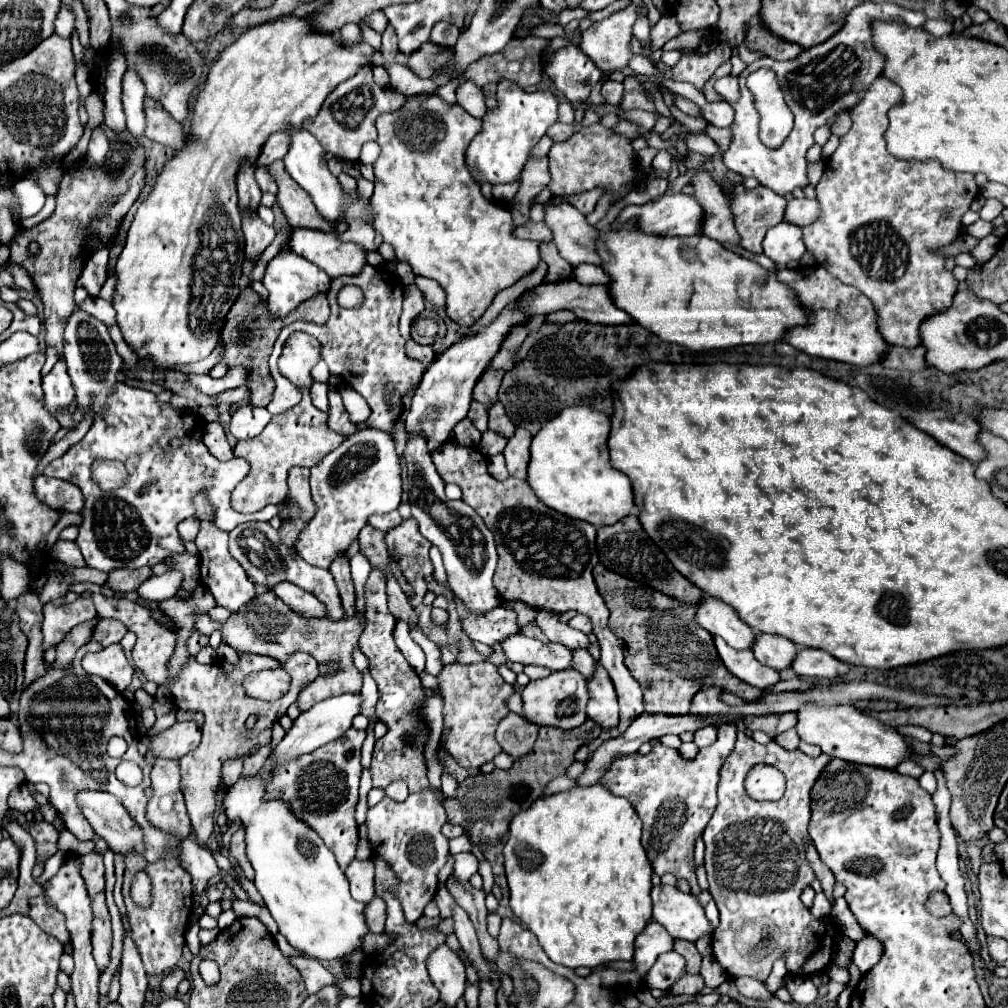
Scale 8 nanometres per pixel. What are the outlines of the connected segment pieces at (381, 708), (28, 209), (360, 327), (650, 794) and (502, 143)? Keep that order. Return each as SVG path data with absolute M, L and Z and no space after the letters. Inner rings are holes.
M371 572L365 584L365 632L361 634L359 648L369 658L371 676L379 686L379 702L377 702L377 716L387 726L387 734L375 742L373 758L371 758L371 776L373 786L387 788L395 780L403 780L409 784L409 792L423 792L429 790L437 794L439 800L443 800L443 792L435 790L427 780L427 768L423 750L429 740L429 726L425 718L421 716L421 702L427 698L425 688L417 676L417 672L409 666L409 662L403 658L401 650L395 644L393 628L395 618L387 608L387 596L385 596L385 576L381 572Z
M21 180L21 184L15 184L11 190L15 196L17 208L19 208L19 218L35 216L45 204L45 196L43 196L41 188L37 188L37 184L33 184L33 180Z
M365 264L359 274L333 278L329 284L329 290L327 290L327 300L331 307L331 316L325 324L319 326L313 322L299 320L281 330L281 334L273 346L273 352L269 356L269 368L271 368L271 378L275 380L275 392L273 392L271 402L267 404L267 410L271 414L279 414L281 410L289 410L291 406L295 406L301 400L301 392L297 388L293 388L293 384L289 384L289 380L285 380L277 368L277 358L281 354L281 348L283 348L287 336L301 330L301 332L315 336L323 344L321 356L327 362L329 372L333 376L339 376L347 386L351 386L365 398L365 402L371 408L371 416L365 422L367 428L379 428L379 430L387 432L391 438L395 438L397 422L405 412L403 400L419 384L419 380L425 372L425 364L421 360L415 360L405 354L405 344L403 344L403 338L397 328L399 314L401 314L401 302L403 302L403 286L387 270ZM339 282L349 282L363 290L365 300L357 310L345 310L337 304L335 296L339 292Z
M721 726L717 740L701 748L693 760L685 760L677 750L655 744L653 750L645 756L617 756L611 766L603 772L599 784L609 788L613 794L627 798L643 822L643 848L657 876L675 874L681 880L687 880L691 894L699 896L701 890L695 880L693 848L695 840L703 834L705 824L709 822L715 808L715 788L719 778L719 768L729 748L735 744L735 728Z
M503 78L497 84L497 102L497 108L483 116L483 128L465 152L467 168L477 184L489 182L495 186L517 182L533 146L547 134L547 128L557 122L557 98L549 90L525 92L519 84Z

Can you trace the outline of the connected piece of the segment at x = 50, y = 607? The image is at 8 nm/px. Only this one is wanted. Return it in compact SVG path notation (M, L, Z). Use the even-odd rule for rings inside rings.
M77 598L71 604L45 604L43 606L43 648L55 646L61 638L77 624L87 622L95 616L93 602L87 598Z

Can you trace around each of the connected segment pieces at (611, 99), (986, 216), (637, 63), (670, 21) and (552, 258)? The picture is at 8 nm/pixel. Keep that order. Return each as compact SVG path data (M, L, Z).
M605 80L603 86L601 86L601 94L603 94L605 102L607 102L607 104L613 104L613 106L619 106L619 104L621 104L621 100L623 100L623 92L625 92L623 82Z
M989 198L989 200L985 200L985 206L981 208L979 214L981 214L983 220L989 220L989 222L991 222L991 220L995 220L1001 212L1003 212L1003 204L1001 204L999 200Z
M635 55L629 62L629 68L636 75L656 74L657 68L643 55Z
M667 14L667 16L661 16L661 20L655 24L655 28L651 30L651 44L653 44L653 50L661 48L669 38L673 36L679 36L683 30L681 30L681 24L677 20L675 14Z
M541 242L539 250L541 250L541 260L545 260L545 264L547 264L545 282L559 282L559 280L567 280L571 276L573 266L559 256L553 242Z

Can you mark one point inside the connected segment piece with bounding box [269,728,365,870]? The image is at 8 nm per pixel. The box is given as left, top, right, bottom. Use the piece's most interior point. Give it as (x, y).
(322, 787)

